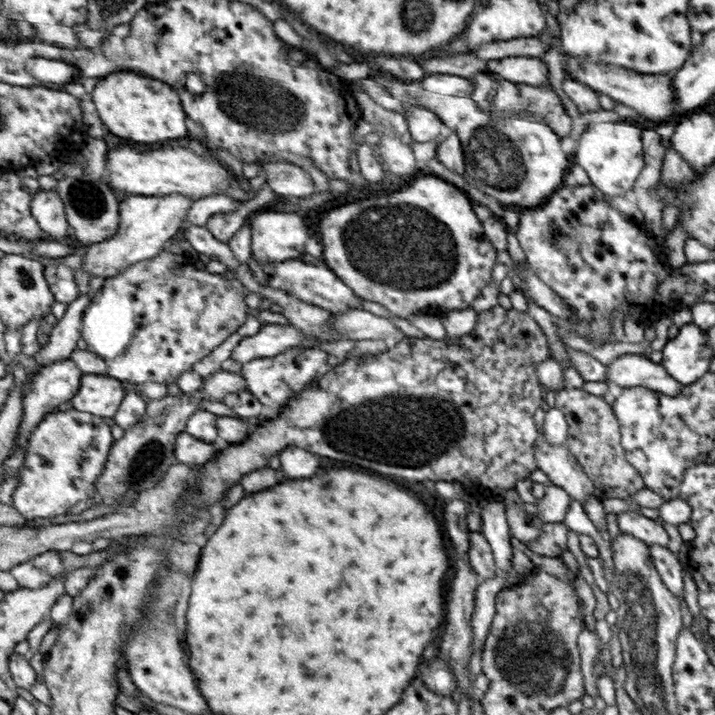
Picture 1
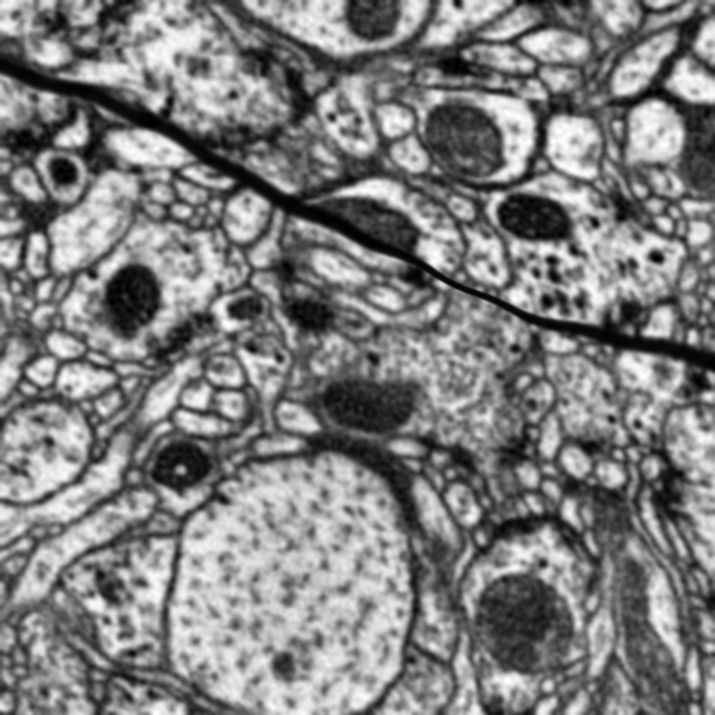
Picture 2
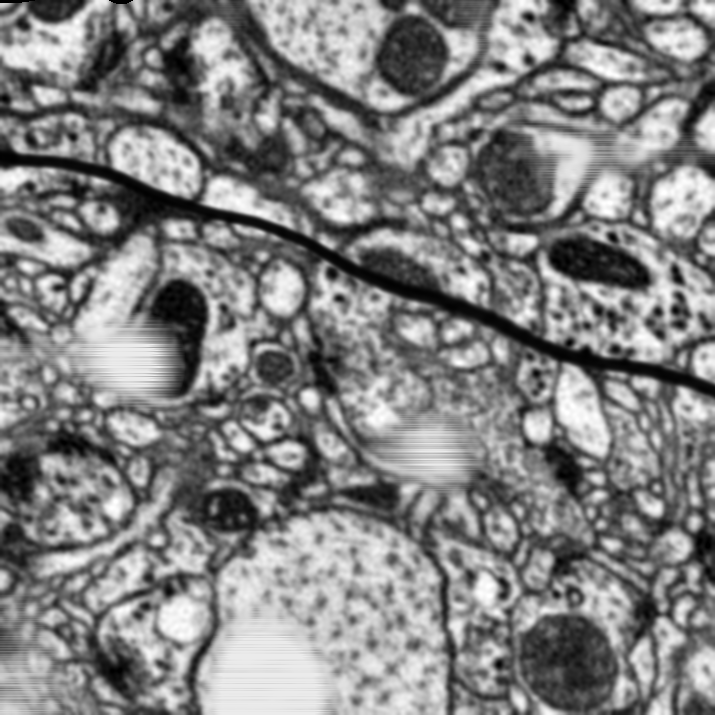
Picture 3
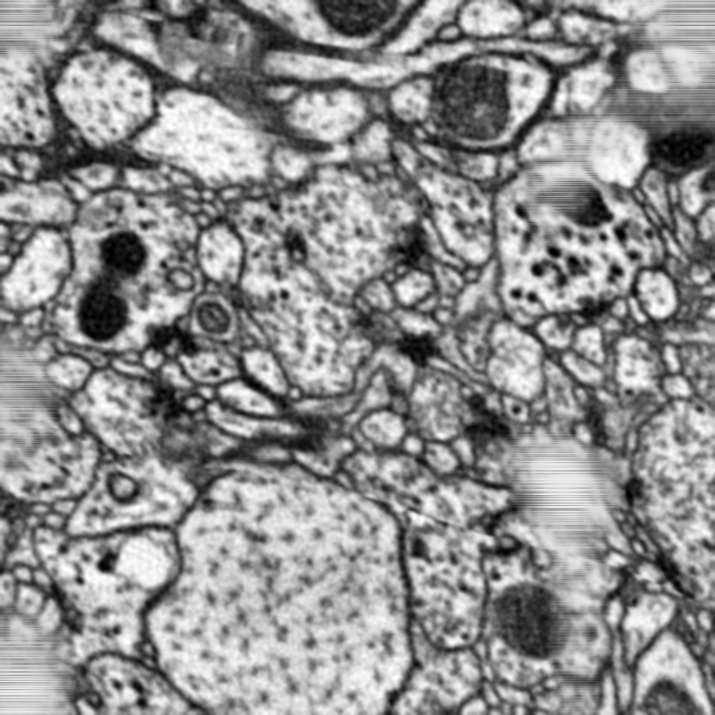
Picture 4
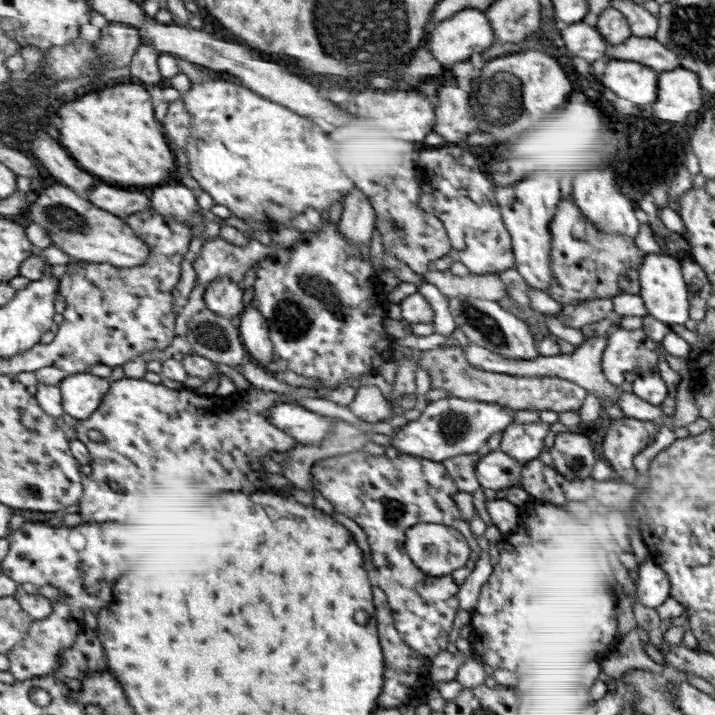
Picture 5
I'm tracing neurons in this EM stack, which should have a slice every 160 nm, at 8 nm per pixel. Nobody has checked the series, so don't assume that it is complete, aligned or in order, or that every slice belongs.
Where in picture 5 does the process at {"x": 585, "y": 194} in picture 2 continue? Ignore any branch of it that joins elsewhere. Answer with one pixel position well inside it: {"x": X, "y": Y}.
{"x": 587, "y": 263}

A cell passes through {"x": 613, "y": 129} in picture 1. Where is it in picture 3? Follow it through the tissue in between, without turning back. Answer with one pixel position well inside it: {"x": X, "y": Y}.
{"x": 612, "y": 195}

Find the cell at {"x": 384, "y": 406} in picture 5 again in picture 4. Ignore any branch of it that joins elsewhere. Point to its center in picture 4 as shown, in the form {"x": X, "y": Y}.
{"x": 387, "y": 430}

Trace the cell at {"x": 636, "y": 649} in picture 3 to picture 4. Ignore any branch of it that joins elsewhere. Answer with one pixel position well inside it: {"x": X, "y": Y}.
{"x": 606, "y": 714}

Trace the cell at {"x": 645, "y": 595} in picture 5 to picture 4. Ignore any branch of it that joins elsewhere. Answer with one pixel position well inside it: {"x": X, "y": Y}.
{"x": 647, "y": 614}

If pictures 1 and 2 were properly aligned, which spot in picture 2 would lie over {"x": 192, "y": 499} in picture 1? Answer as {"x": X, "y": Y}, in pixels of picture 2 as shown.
{"x": 181, "y": 477}

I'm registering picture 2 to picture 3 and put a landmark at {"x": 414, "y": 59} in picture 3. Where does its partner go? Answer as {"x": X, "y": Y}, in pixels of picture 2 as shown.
{"x": 368, "y": 19}

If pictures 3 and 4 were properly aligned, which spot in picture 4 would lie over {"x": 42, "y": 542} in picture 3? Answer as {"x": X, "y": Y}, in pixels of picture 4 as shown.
{"x": 10, "y": 491}

